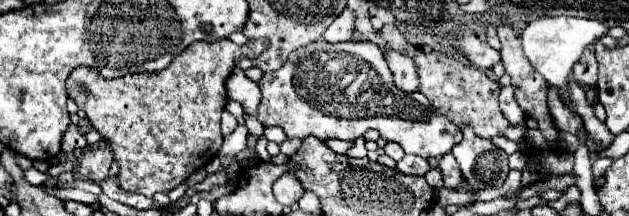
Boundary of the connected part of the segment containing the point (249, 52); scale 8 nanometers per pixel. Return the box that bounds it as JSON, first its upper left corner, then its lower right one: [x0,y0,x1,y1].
[66,40,268,196]

